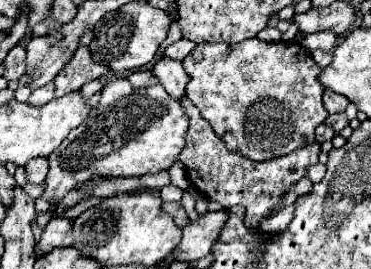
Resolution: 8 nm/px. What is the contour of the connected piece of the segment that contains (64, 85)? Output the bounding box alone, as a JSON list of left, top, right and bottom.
[54,46,112,98]

